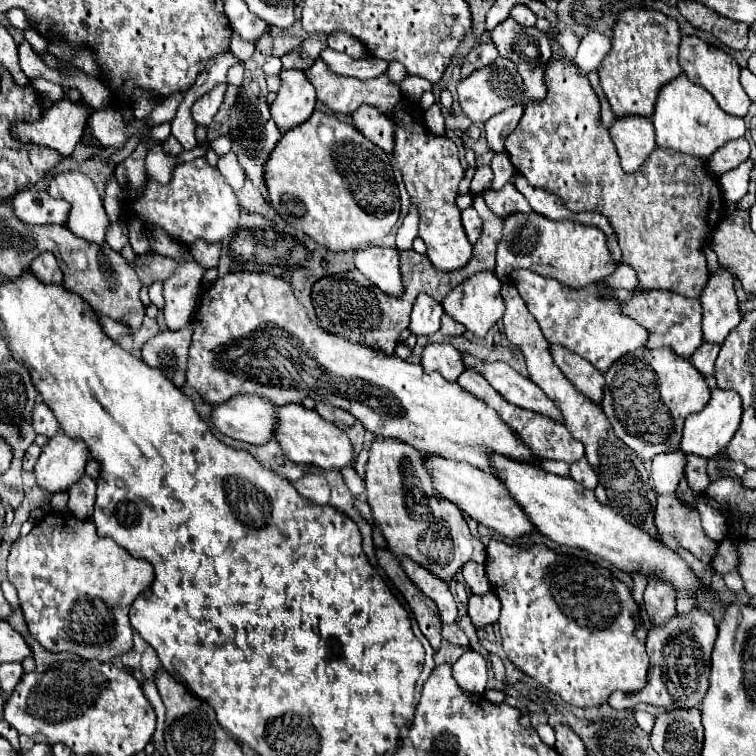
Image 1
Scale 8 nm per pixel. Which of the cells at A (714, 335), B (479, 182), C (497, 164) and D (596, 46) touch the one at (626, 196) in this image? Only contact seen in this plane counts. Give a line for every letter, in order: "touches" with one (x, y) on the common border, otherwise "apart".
A: touches (703, 287)
B: apart
C: touches (510, 161)
D: touches (578, 67)

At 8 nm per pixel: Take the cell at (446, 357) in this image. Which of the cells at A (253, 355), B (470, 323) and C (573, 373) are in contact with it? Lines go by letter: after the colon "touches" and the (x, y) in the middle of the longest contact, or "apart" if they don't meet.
A: touches (436, 371)
B: apart
C: apart

